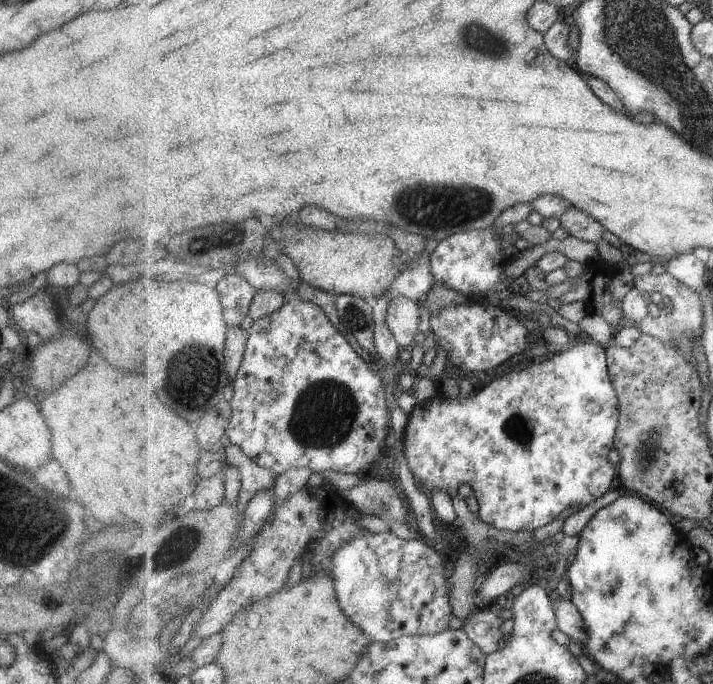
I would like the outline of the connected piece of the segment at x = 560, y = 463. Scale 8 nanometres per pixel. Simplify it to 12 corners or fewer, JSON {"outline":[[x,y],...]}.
{"outline":[[583,338],[440,392],[404,430],[416,486],[468,484],[535,532],[618,485],[620,402]]}

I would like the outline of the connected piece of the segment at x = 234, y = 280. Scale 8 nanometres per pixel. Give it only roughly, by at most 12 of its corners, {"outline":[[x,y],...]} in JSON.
{"outline":[[240,273],[214,286],[230,327],[250,314],[258,290]]}

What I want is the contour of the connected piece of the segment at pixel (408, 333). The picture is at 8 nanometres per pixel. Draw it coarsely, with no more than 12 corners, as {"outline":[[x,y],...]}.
{"outline":[[398,295],[387,308],[387,328],[402,349],[421,330],[422,300]]}

